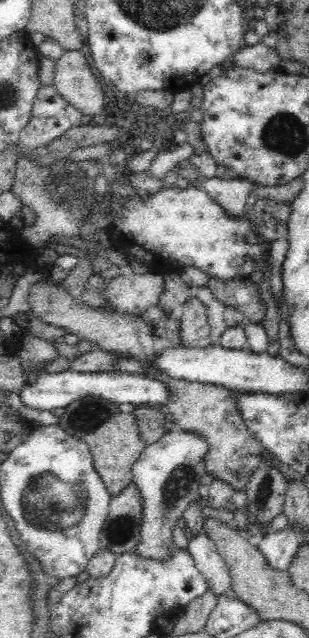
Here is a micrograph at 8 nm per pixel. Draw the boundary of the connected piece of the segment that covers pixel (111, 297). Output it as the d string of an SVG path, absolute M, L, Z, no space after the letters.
M148 273L129 276L117 276L105 280L103 297L115 307L115 310L140 316L151 306L158 306L163 294L167 273Z

